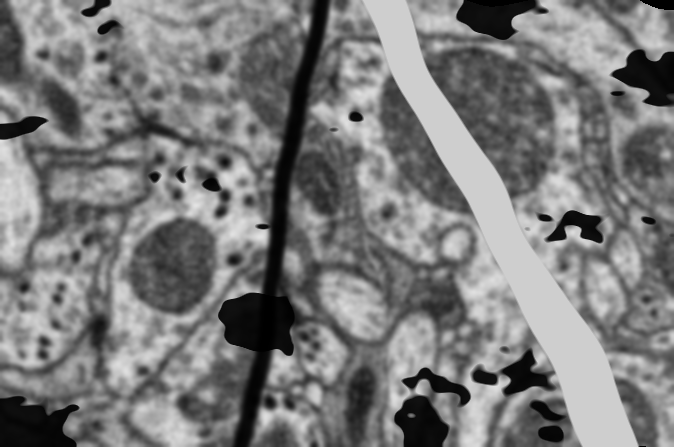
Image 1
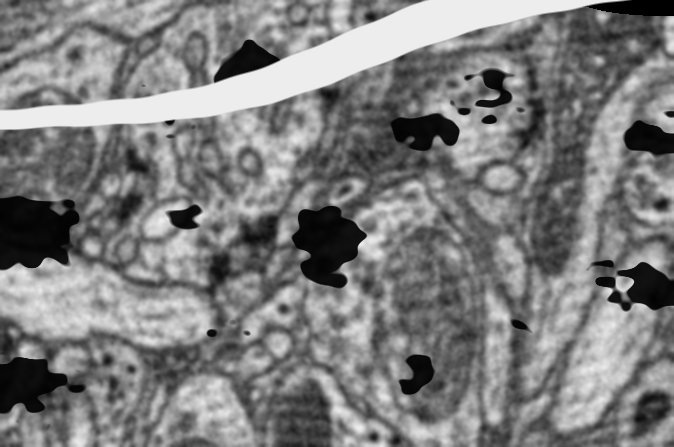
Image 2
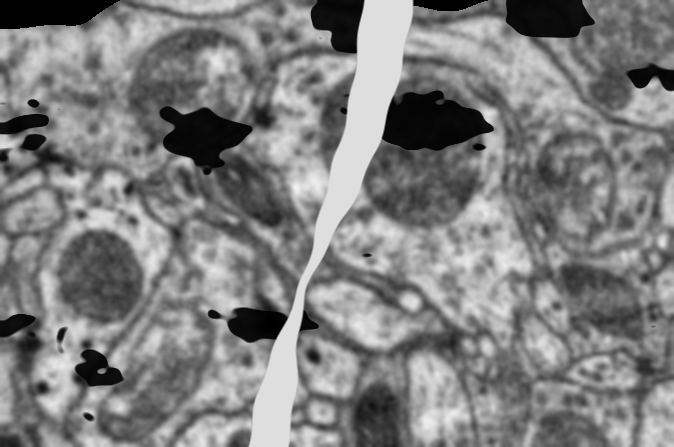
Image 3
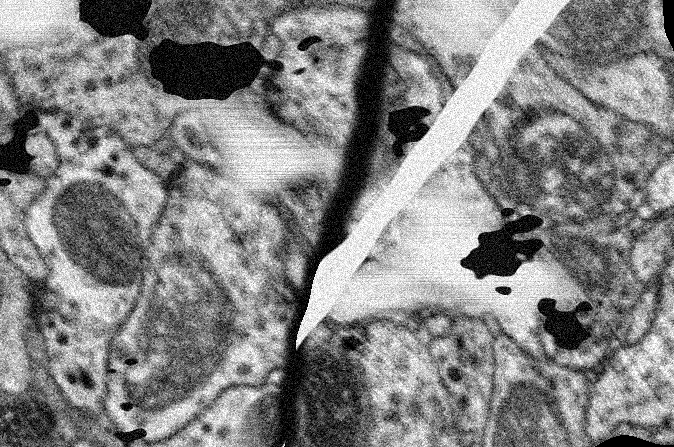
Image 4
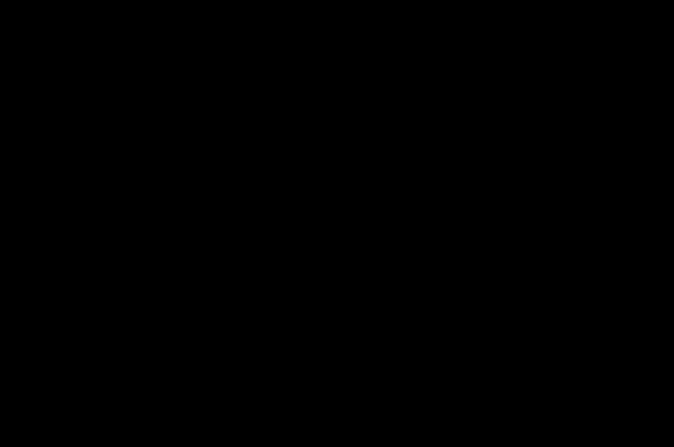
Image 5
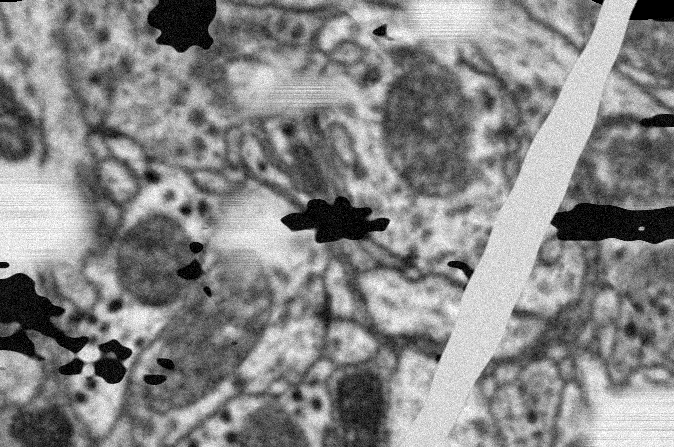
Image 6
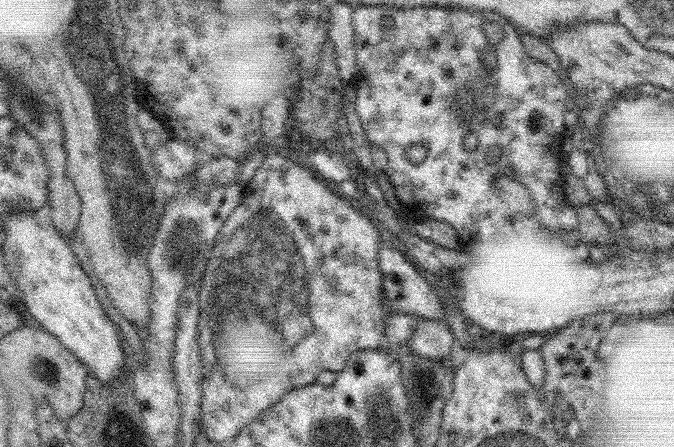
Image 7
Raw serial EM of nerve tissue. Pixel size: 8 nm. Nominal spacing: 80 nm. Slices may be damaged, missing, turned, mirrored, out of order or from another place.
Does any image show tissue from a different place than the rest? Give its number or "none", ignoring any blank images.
none

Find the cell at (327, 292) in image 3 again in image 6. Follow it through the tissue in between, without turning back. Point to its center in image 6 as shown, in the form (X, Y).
(396, 306)

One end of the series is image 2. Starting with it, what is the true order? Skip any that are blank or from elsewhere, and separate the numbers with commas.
2, 7, 6, 4, 3, 1

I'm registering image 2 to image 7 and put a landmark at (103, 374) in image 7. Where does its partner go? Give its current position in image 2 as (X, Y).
(593, 405)

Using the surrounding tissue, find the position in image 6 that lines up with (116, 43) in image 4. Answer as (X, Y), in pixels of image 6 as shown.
(161, 58)

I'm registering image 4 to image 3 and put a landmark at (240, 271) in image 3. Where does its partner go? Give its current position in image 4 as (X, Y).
(246, 234)

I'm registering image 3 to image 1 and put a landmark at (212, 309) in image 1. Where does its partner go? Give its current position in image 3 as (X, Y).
(140, 314)

